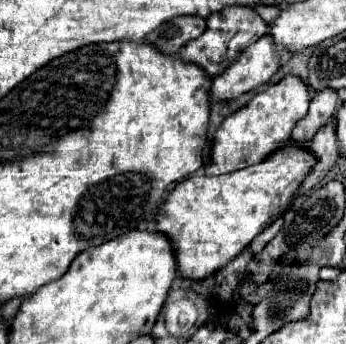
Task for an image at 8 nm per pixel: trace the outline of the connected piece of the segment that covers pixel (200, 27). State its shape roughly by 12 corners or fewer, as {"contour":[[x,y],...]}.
{"contour":[[180,16],[148,34],[164,54],[202,36],[206,20]]}

